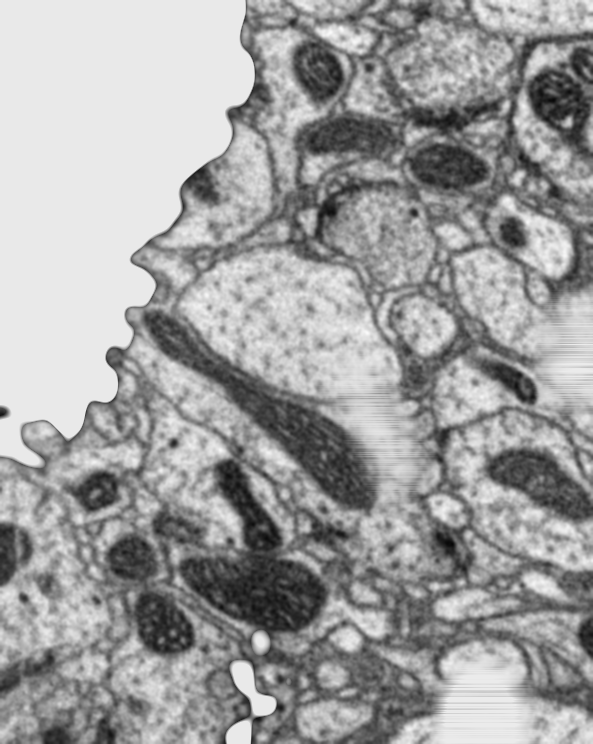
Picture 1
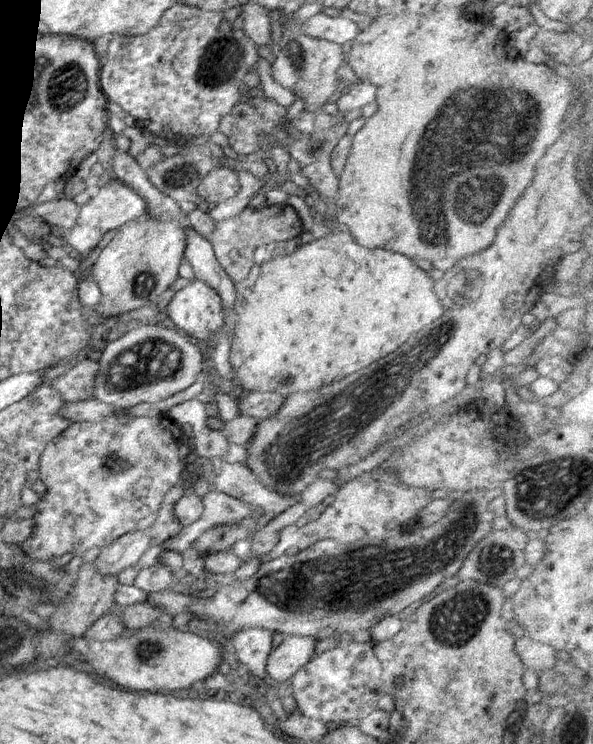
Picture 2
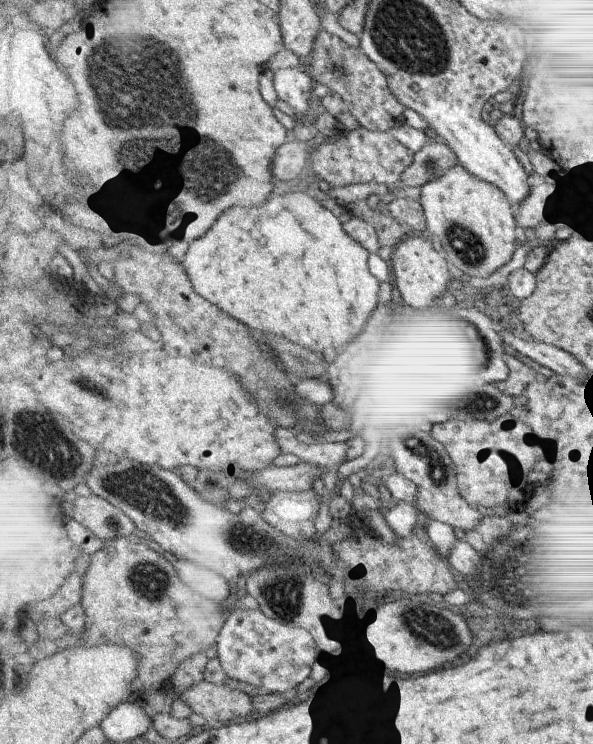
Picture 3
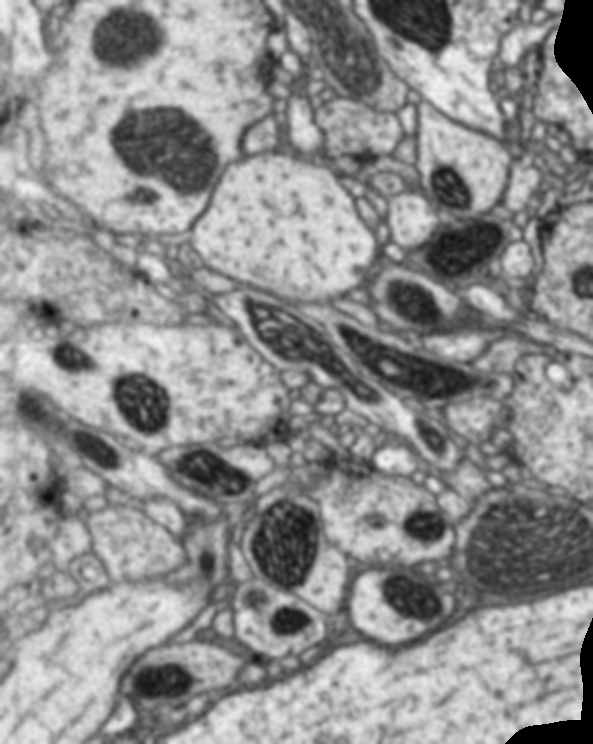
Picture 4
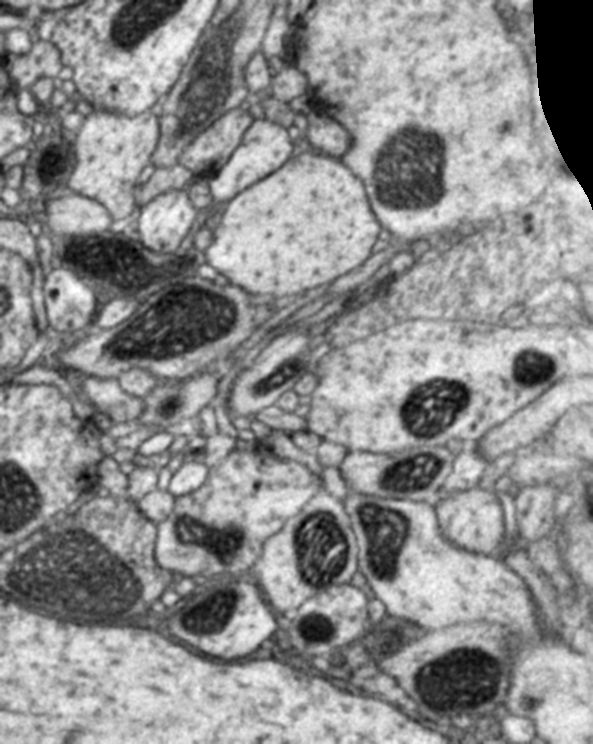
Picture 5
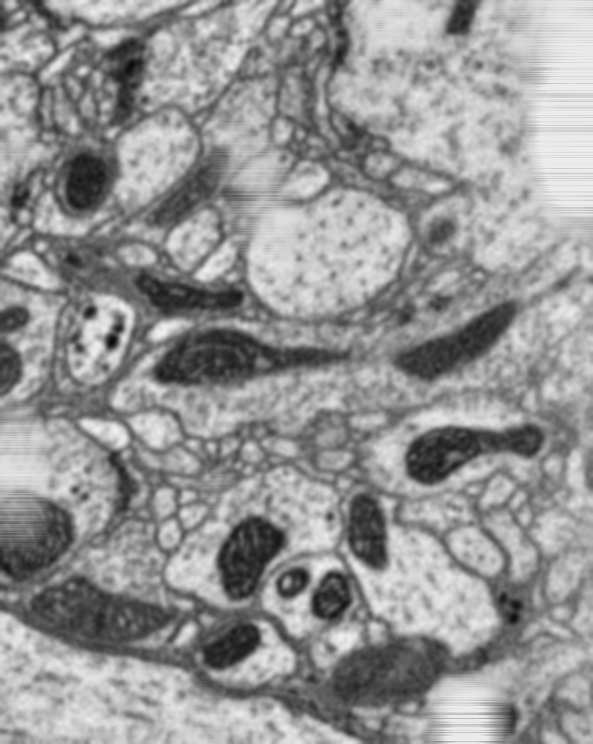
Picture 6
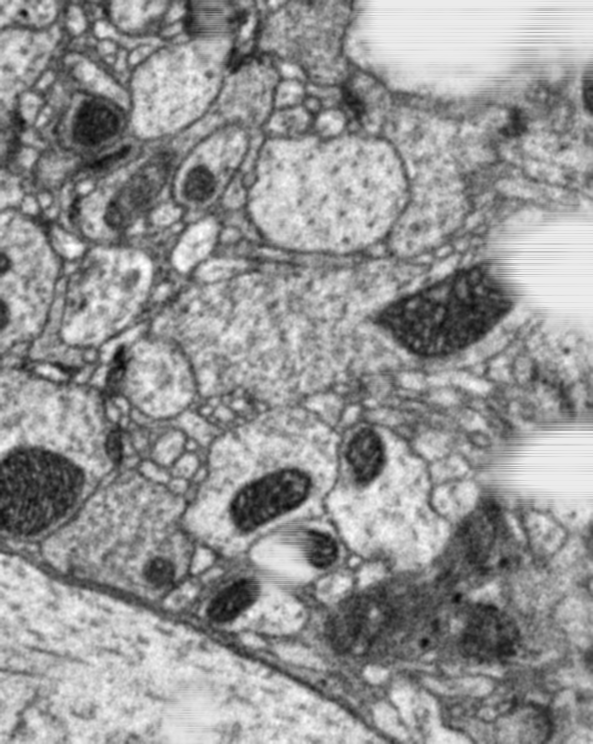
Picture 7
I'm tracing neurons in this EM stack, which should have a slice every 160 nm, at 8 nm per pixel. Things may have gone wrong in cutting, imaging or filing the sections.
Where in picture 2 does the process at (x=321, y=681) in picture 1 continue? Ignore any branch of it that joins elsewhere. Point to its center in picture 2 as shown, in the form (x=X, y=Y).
(x=294, y=652)

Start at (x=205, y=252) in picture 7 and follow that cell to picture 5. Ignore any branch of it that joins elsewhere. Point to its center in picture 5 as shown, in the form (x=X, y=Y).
(x=265, y=147)

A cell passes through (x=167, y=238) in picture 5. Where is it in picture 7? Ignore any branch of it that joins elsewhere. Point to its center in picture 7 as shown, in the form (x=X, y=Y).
(x=198, y=184)

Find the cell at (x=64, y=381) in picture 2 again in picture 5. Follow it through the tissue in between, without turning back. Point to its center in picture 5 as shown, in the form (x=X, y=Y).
(x=107, y=395)

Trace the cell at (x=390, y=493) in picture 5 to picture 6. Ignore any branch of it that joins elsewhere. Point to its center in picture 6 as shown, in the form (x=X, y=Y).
(x=439, y=514)

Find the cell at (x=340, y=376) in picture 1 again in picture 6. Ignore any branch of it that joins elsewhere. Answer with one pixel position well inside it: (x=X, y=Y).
(x=306, y=261)

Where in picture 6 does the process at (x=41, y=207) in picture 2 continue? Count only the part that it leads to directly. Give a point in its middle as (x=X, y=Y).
(x=130, y=255)

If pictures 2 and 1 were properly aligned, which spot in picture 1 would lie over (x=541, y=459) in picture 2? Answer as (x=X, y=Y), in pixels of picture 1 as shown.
(x=76, y=457)

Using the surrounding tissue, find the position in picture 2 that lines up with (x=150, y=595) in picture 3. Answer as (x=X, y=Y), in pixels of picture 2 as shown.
(x=454, y=629)

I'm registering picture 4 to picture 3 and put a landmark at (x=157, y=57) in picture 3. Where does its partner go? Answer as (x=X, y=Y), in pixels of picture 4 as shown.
(x=161, y=32)

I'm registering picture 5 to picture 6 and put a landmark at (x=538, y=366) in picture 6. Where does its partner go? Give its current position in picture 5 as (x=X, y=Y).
(x=519, y=316)

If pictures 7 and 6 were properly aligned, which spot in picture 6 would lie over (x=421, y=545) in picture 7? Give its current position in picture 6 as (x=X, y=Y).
(x=432, y=585)

